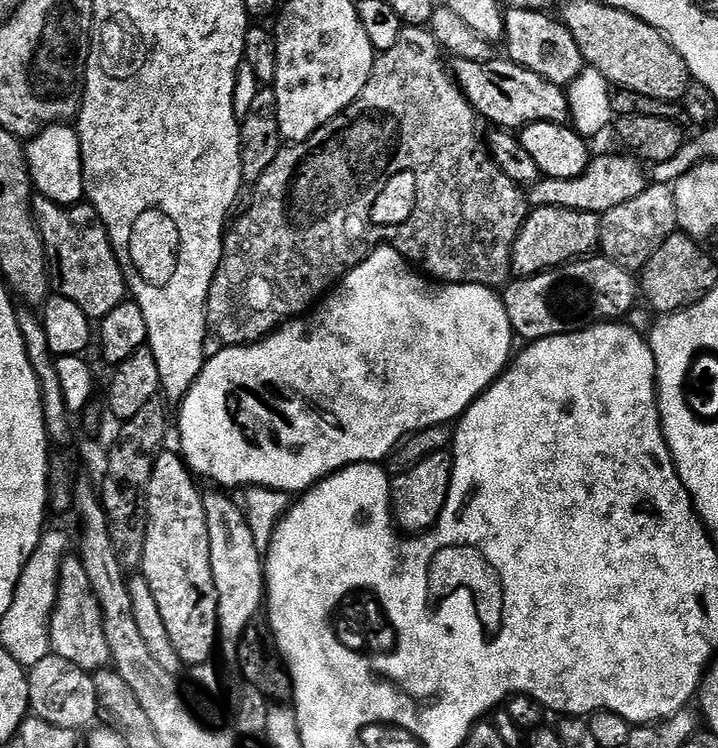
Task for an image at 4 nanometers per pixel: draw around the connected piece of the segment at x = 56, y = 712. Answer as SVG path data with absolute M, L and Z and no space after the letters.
M49 653L46 658L42 658L41 662L31 668L28 675L28 689L31 700L29 707L33 715L54 726L77 731L84 730L84 727L98 716L99 704L93 675L82 671L74 662L69 662L56 653Z

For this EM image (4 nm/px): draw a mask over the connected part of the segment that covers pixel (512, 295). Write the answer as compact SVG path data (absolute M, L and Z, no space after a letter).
M589 254L537 276L513 279L502 292L513 333L524 342L567 336L593 324L619 321L635 306L636 296L638 300L637 277L602 254Z

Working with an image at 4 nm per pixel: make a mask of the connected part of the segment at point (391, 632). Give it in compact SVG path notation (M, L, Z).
M368 584L348 588L347 594L328 608L328 632L332 632L332 640L336 640L344 652L352 652L352 656L360 656L360 660L388 660L400 652L400 628L396 628L388 604L380 600L380 592L368 588Z

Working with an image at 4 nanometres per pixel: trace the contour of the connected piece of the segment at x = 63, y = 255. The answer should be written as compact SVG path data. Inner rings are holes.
M36 194L32 198L32 213L46 246L48 277L59 295L82 306L82 311L94 322L106 318L114 306L125 303L128 284L112 249L108 228L96 208L87 202L71 206L55 204L50 198Z

